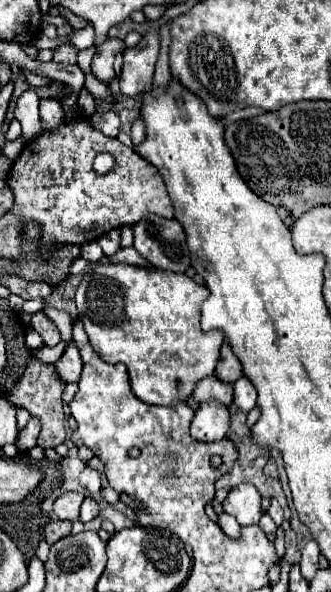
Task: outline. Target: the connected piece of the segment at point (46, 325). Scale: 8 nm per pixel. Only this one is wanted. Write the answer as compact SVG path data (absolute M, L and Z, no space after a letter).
M37 311L37 313L31 317L31 329L35 329L35 331L43 337L43 343L45 343L47 347L55 347L55 345L61 341L55 323L53 323L43 311Z

